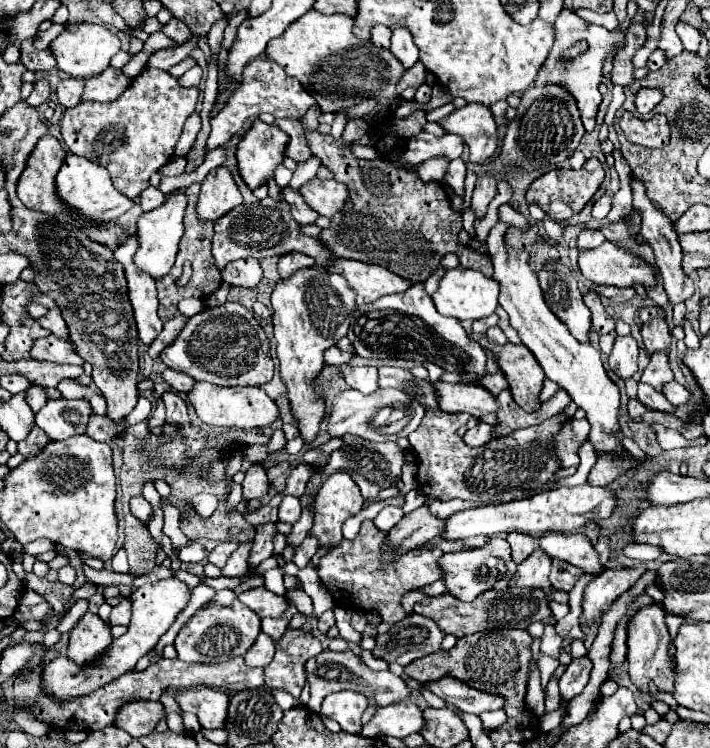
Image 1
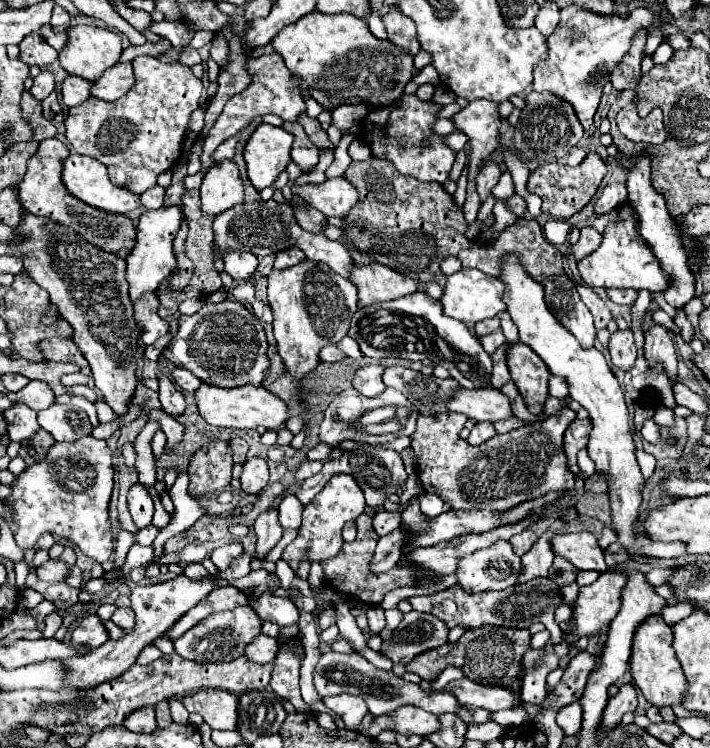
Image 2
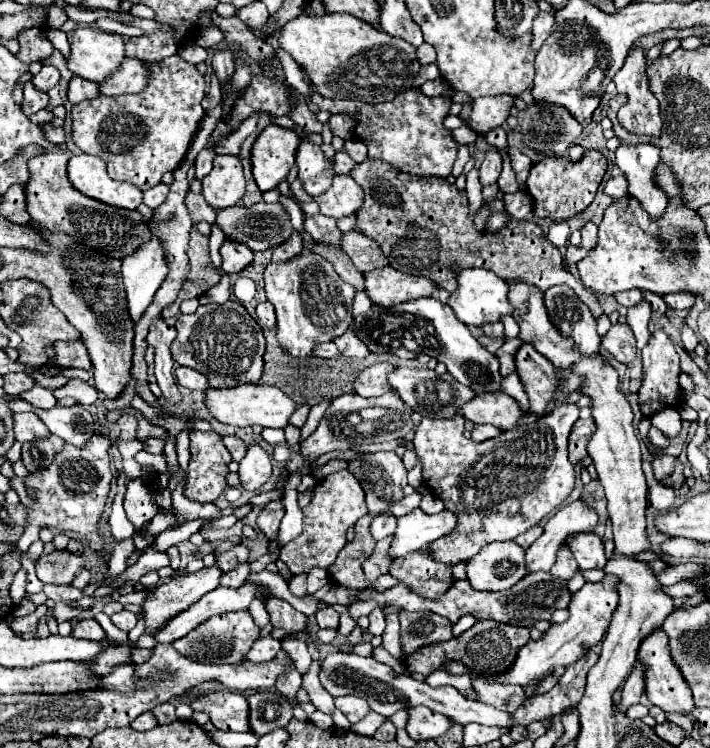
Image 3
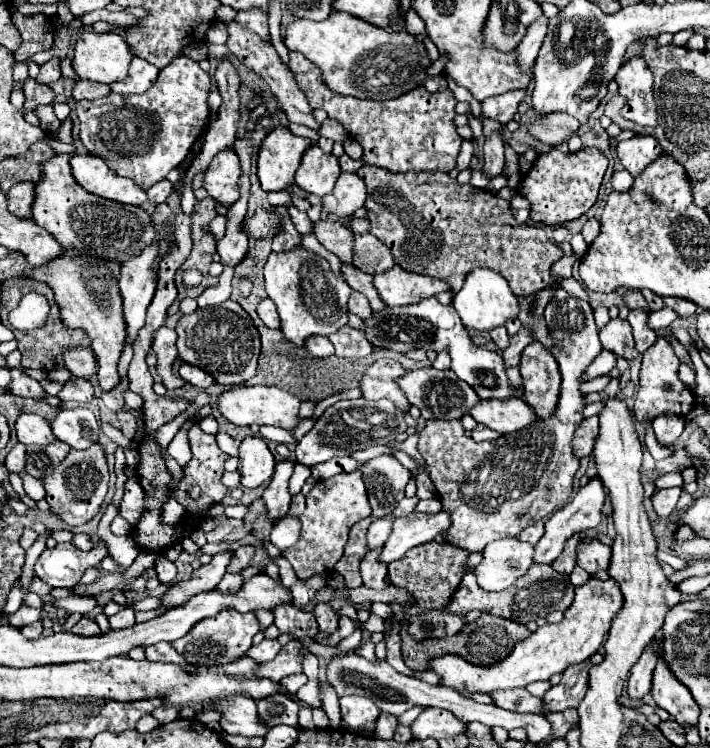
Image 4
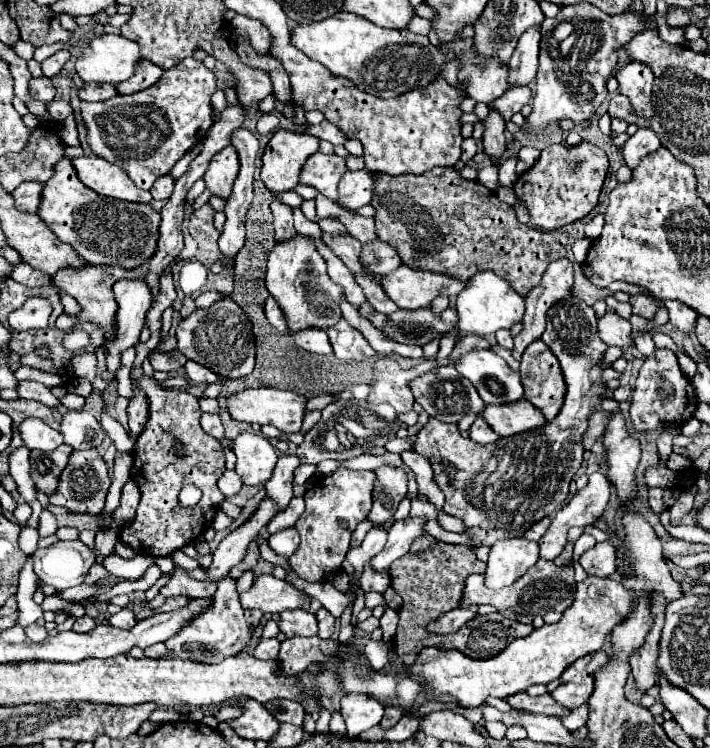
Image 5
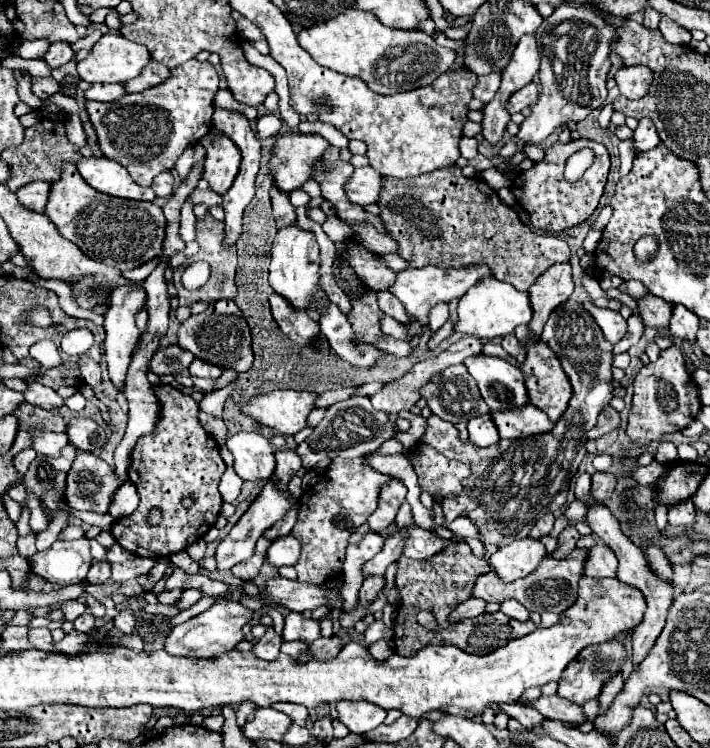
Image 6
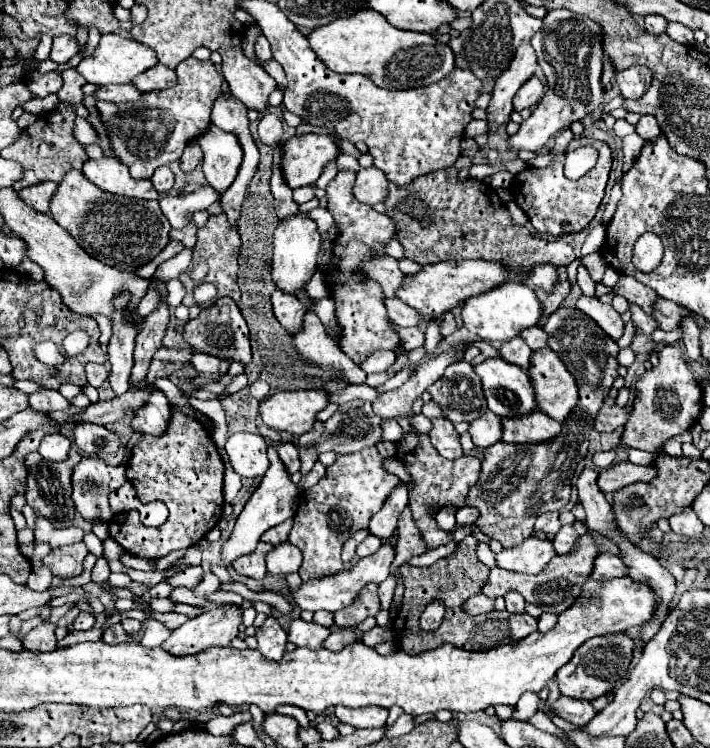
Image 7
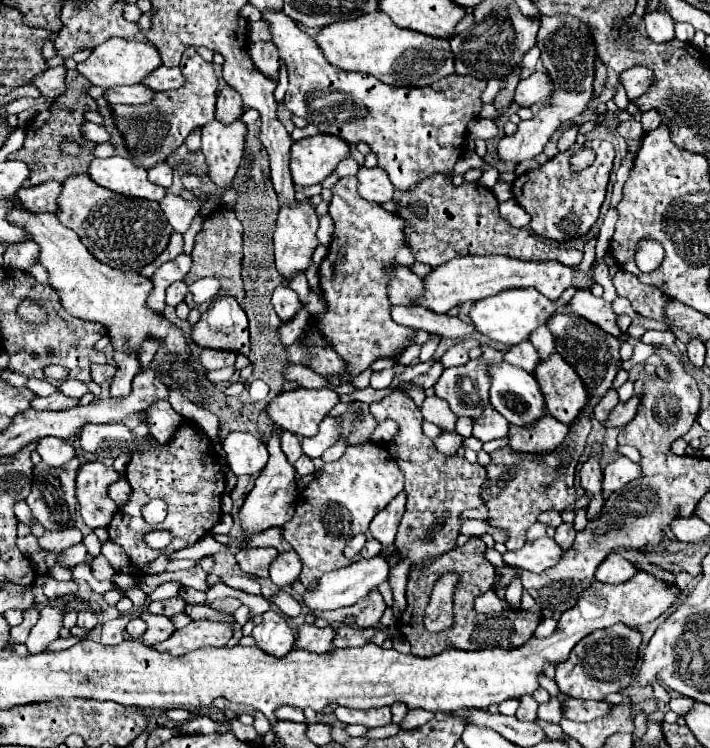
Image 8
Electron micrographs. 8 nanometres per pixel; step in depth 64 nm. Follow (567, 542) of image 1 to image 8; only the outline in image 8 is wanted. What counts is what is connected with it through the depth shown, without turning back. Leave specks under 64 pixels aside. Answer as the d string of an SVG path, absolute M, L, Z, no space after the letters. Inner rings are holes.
M612 552L602 560L602 564L596 570L596 580L598 582L608 582L608 584L620 584L624 580L630 580L638 570L634 568L632 562L622 558L620 554Z

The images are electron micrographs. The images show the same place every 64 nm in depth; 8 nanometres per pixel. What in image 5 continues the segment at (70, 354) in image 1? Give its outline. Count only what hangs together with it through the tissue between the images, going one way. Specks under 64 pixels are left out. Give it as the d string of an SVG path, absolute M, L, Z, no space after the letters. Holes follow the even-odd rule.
M88 352L74 354L70 358L70 364L72 364L72 372L76 378L86 378L94 382L96 378L96 356L94 354L88 354Z

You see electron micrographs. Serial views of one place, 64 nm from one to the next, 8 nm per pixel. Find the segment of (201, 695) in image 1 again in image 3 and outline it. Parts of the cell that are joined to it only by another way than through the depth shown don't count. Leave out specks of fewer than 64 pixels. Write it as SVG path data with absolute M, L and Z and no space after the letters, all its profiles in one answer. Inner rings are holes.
M216 690L190 700L194 712L206 712L218 730L248 732L248 702L242 694Z

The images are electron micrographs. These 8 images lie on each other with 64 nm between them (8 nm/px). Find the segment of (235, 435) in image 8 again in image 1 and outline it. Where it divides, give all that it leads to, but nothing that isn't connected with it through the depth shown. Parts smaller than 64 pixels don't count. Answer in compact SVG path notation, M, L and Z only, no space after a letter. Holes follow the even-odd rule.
M252 464L248 470L246 470L246 476L244 476L244 482L242 482L242 494L246 500L252 500L252 498L262 498L266 496L270 490L270 482L266 478L266 470L262 464Z

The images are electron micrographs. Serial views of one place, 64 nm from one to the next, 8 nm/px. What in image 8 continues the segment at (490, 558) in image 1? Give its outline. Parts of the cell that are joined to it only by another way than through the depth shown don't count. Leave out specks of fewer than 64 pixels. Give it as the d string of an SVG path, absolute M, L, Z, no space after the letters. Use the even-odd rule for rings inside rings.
M544 536L540 540L524 544L524 548L514 550L514 552L504 552L502 560L506 566L520 568L520 570L530 570L530 572L544 572L546 568L554 566L556 560L560 560L562 550L560 546Z

